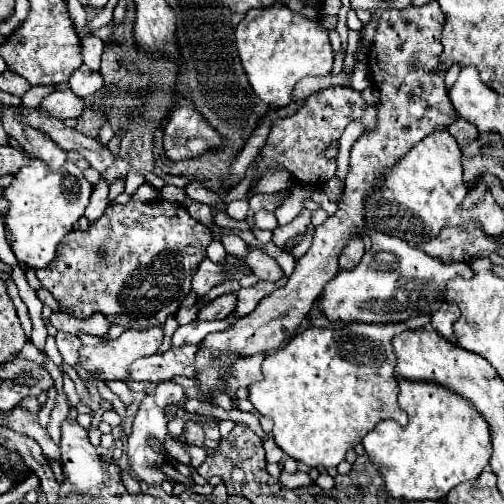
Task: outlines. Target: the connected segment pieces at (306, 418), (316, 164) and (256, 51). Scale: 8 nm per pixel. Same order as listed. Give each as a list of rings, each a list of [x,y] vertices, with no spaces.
[[[414,316],[414,318],[410,318],[410,320],[402,322],[402,324],[360,324],[360,322],[356,322],[356,324],[348,324],[348,326],[344,326],[344,328],[336,328],[336,330],[334,330],[334,328],[306,328],[304,332],[296,334],[284,348],[266,354],[264,364],[262,364],[262,374],[264,374],[264,378],[262,378],[260,382],[252,384],[248,390],[250,390],[250,402],[254,404],[254,408],[256,408],[262,416],[266,416],[266,418],[270,418],[270,420],[274,422],[272,436],[274,436],[274,440],[276,440],[276,444],[278,444],[290,458],[300,460],[300,462],[304,462],[306,466],[334,468],[334,466],[338,466],[338,464],[344,460],[346,450],[348,450],[348,448],[354,448],[356,444],[360,444],[362,438],[364,438],[380,420],[390,418],[390,420],[396,420],[396,422],[400,422],[400,424],[406,424],[406,414],[398,408],[398,400],[396,400],[396,398],[398,398],[398,380],[394,378],[396,356],[394,356],[394,352],[392,352],[390,340],[392,340],[396,334],[400,334],[400,332],[404,332],[404,330],[408,330],[408,328],[428,328],[428,330],[430,330],[430,328],[432,328],[432,326],[430,326],[430,316]]]
[[[334,86],[320,90],[312,96],[306,98],[304,108],[300,108],[294,116],[274,120],[270,136],[266,140],[266,146],[260,150],[258,160],[258,174],[256,178],[270,166],[270,164],[282,164],[294,180],[302,184],[322,184],[330,178],[334,178],[336,172],[336,162],[324,158],[324,148],[332,142],[338,140],[344,132],[344,128],[352,122],[360,120],[366,130],[372,130],[376,124],[376,110],[366,104],[366,100],[360,96],[360,92],[344,88],[344,86]]]
[[[278,2],[266,10],[250,10],[244,16],[244,20],[236,26],[234,40],[236,40],[236,50],[238,50],[238,56],[242,60],[242,68],[246,72],[246,78],[248,78],[254,94],[260,100],[264,100],[266,104],[288,106],[292,102],[294,86],[302,78],[306,78],[306,76],[328,76],[332,70],[334,54],[332,54],[332,46],[328,40],[328,30],[324,30],[320,22],[306,20],[304,16],[292,12],[282,2]]]

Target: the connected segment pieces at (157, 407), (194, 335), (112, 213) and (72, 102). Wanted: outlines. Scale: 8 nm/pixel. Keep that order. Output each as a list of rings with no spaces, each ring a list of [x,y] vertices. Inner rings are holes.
[[[166,380],[166,382],[158,382],[158,388],[154,392],[154,396],[146,396],[142,402],[140,402],[140,408],[138,408],[138,414],[132,422],[132,432],[128,436],[128,444],[126,444],[126,454],[128,454],[128,462],[130,462],[130,470],[132,474],[144,482],[148,488],[154,488],[154,486],[160,486],[164,480],[168,480],[168,476],[160,470],[160,466],[166,462],[166,450],[160,448],[160,450],[154,450],[152,448],[152,440],[158,440],[160,444],[164,444],[166,440],[166,424],[168,424],[168,410],[172,406],[176,406],[176,402],[180,402],[184,396],[184,390],[182,386]]]
[[[190,322],[186,326],[180,326],[174,336],[172,336],[172,346],[184,346],[184,344],[194,344],[198,346],[208,334],[216,330],[226,330],[228,322]]]
[[[172,202],[158,204],[110,204],[106,212],[88,226],[88,230],[74,230],[58,246],[56,258],[48,268],[34,269],[42,288],[50,290],[60,310],[78,320],[88,320],[96,312],[104,314],[110,324],[120,324],[126,330],[146,330],[162,326],[172,316],[180,302],[190,292],[190,280],[198,264],[206,258],[206,248],[212,242],[212,230],[196,222],[184,206]]]
[[[62,90],[62,92],[48,94],[42,100],[40,108],[42,108],[42,112],[46,112],[54,118],[66,120],[66,118],[78,118],[84,110],[84,102],[78,96],[74,96],[70,90]]]

